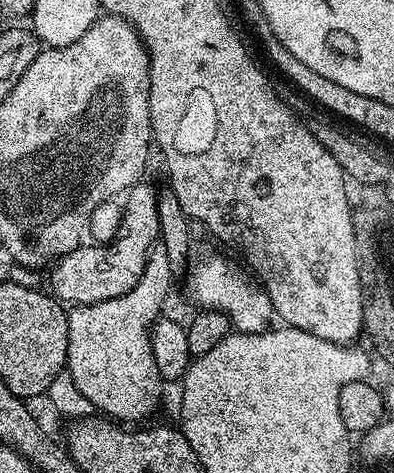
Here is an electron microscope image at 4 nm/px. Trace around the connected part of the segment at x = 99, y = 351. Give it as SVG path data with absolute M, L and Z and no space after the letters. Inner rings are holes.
M156 248L147 258L143 278L125 295L92 305L76 305L67 313L66 372L92 407L116 422L138 422L135 420L153 412L159 401L161 378L151 354L149 330L171 289L171 276L167 252Z

